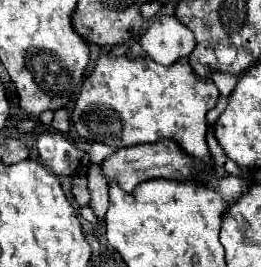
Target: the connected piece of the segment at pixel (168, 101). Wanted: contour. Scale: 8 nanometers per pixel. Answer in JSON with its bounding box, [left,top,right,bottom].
[71,52,219,164]

